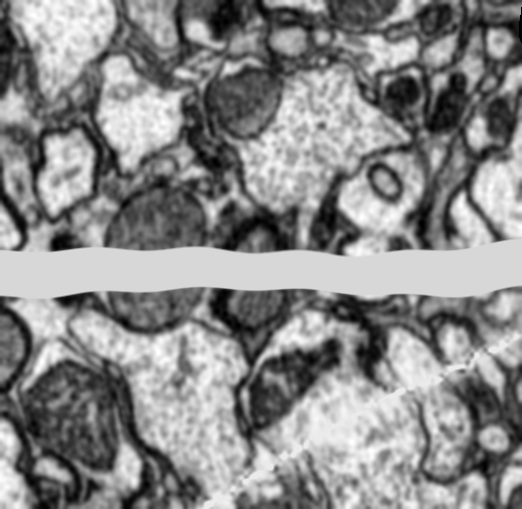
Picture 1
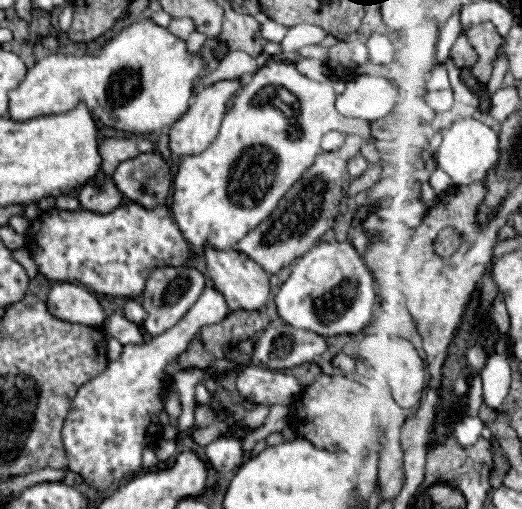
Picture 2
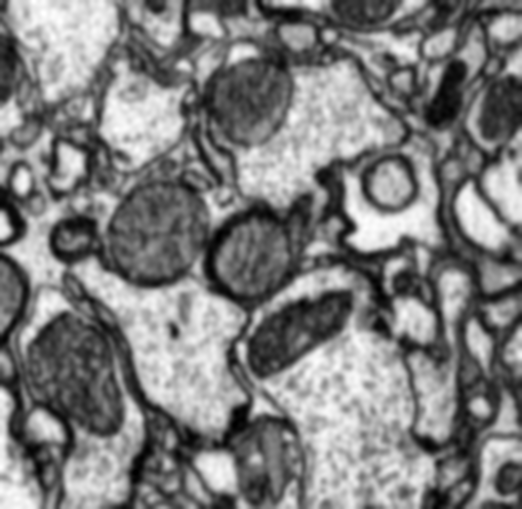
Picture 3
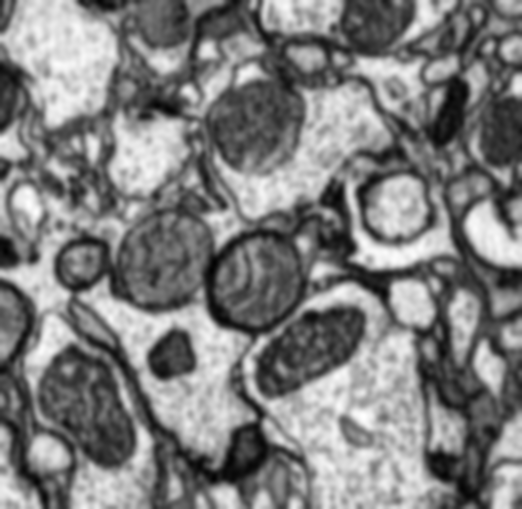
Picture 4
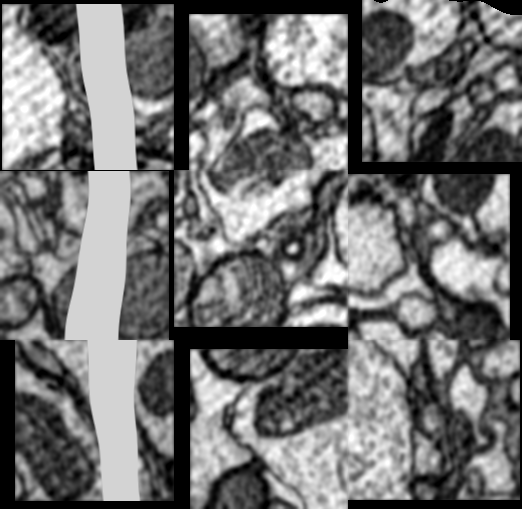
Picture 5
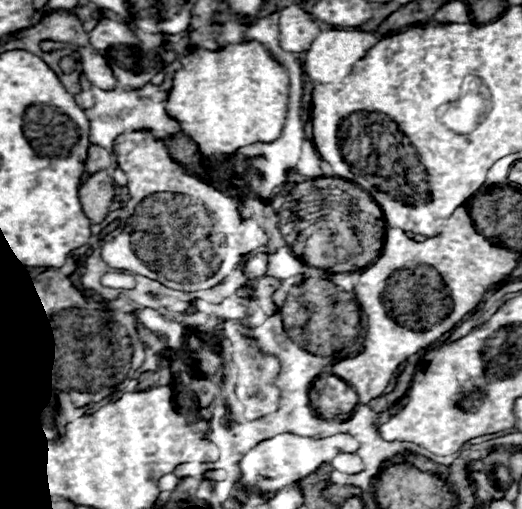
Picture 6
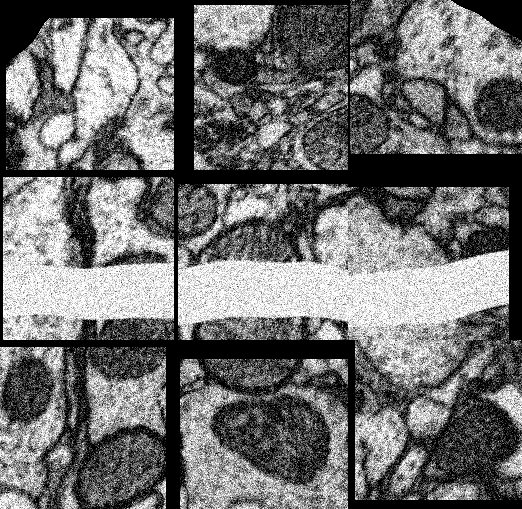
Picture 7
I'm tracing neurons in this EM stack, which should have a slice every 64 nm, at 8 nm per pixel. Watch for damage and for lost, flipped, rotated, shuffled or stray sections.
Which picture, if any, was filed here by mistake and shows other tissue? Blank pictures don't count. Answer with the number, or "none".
2

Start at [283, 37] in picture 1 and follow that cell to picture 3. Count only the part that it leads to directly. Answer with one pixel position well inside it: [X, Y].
[299, 38]

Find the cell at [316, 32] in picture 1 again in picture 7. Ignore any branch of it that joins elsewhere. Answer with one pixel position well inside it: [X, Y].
[457, 126]

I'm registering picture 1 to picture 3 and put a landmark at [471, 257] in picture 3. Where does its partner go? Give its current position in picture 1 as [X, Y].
[472, 308]

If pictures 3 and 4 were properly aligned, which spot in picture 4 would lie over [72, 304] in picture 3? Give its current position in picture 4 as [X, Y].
[79, 330]

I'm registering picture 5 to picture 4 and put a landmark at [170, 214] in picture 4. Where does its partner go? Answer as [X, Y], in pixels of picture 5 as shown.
[152, 251]

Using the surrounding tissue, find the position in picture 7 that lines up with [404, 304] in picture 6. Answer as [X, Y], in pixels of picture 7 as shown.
[143, 327]

